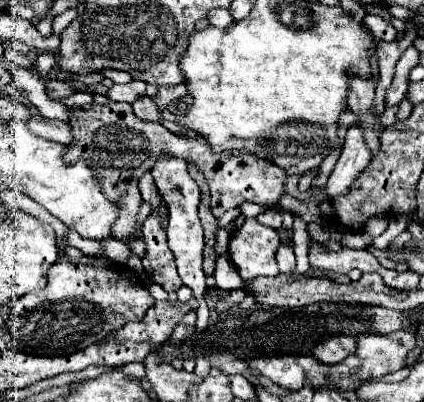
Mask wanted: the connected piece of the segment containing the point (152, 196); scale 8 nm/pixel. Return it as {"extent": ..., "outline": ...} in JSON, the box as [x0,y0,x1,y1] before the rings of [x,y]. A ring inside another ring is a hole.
{"extent":[140,172,164,212],"outline":[[[146,172],[146,174],[142,176],[140,192],[142,192],[144,202],[148,202],[148,204],[152,206],[152,212],[158,212],[158,210],[160,210],[160,206],[162,206],[164,202],[162,202],[162,198],[160,198],[158,190],[156,190],[156,184],[154,184],[154,180],[152,180],[152,174],[150,174],[150,172]]]}

